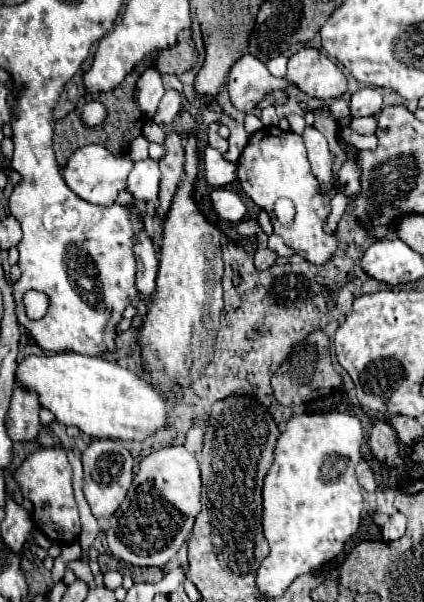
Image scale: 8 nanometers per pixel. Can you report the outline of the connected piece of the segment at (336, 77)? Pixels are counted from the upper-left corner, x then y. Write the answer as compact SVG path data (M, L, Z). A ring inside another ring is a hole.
M305 47L289 57L285 79L305 95L325 101L341 97L347 89L347 77L341 69L329 57L311 47Z

